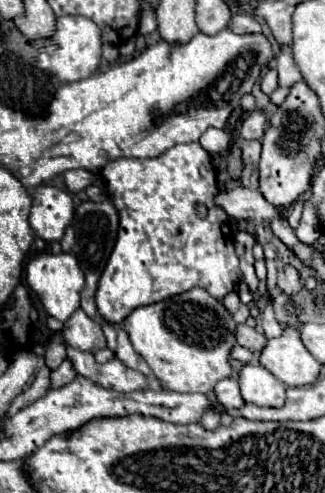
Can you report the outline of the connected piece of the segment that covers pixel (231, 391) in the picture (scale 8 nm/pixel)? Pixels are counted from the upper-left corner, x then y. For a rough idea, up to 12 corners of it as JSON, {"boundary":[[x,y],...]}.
{"boundary":[[232,377],[216,383],[214,391],[226,409],[244,407],[238,381]]}

